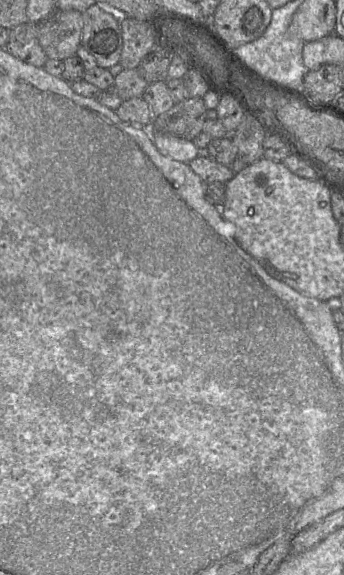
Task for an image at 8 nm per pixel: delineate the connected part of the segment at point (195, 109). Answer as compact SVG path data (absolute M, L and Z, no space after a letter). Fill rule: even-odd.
M189 97L155 117L153 121L155 131L193 140L203 131L207 119L206 110L202 98Z

